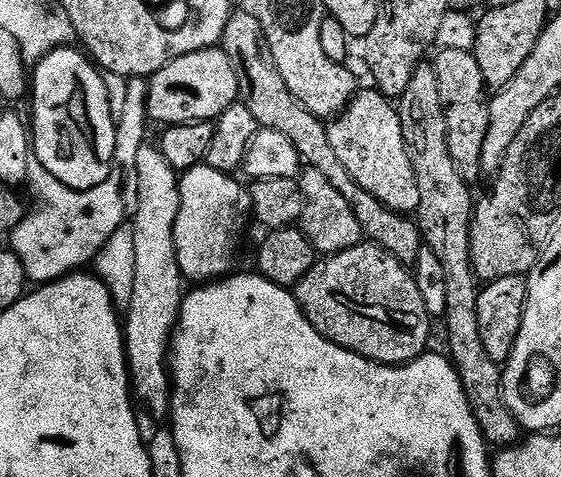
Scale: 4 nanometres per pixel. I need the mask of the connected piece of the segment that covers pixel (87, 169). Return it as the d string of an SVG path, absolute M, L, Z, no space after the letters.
M80 49L56 50L32 67L32 98L31 141L33 153L43 168L76 190L103 184L113 170L117 135L105 74Z

